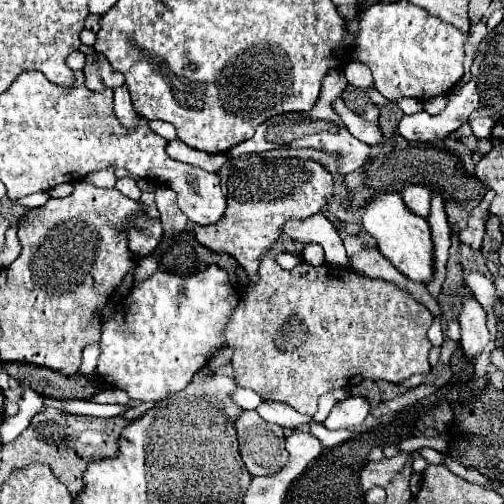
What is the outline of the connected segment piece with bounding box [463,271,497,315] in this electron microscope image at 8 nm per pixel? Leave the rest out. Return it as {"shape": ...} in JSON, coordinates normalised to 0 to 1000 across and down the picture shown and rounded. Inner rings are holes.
{"shape":[[[931,538],[919,554],[919,565],[938,581],[938,587],[958,607],[966,625],[984,619],[986,577],[978,569],[978,558],[962,550],[950,538]]]}

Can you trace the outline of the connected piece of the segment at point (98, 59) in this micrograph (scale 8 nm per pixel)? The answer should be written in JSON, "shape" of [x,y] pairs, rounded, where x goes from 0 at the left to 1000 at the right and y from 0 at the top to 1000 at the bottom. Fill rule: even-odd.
{"shape":[[[192,101],[173,109],[165,149],[169,149],[169,173],[177,173],[181,181],[200,181],[208,173],[228,177],[248,165],[244,145],[228,145],[220,125],[212,117],[204,117],[204,109]]]}

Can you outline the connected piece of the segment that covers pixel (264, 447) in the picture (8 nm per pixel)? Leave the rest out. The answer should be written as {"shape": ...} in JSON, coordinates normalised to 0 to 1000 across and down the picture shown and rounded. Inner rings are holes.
{"shape":[[[482,815],[470,835],[478,907],[502,946],[538,942],[569,919],[565,863],[546,839],[526,835],[510,815]]]}

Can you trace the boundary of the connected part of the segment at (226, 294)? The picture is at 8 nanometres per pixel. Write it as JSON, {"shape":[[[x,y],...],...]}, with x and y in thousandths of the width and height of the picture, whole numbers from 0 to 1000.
{"shape":[[[415,526],[403,542],[375,550],[312,538],[284,562],[268,562],[264,577],[244,597],[244,607],[232,605],[228,611],[224,633],[204,641],[192,740],[224,768],[252,776],[264,796],[319,796],[367,772],[383,740],[411,724],[423,700],[442,688],[438,665],[474,593],[474,577],[458,573],[450,542],[431,526]]]}

